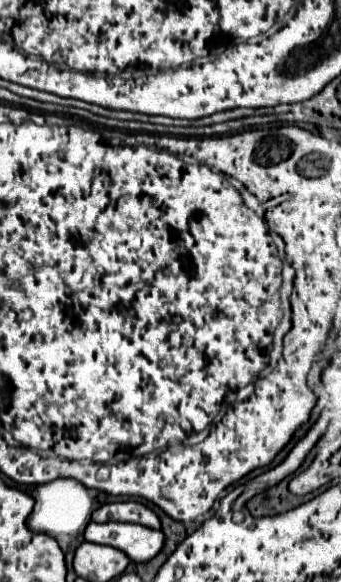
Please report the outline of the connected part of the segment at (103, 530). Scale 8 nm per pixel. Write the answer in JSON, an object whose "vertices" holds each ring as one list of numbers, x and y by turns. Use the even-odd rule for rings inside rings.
{"vertices":[[89,522,89,526,85,528,85,540,93,544,113,546,129,554,129,560,137,564,155,558,163,546,163,534,159,530,123,522]]}

